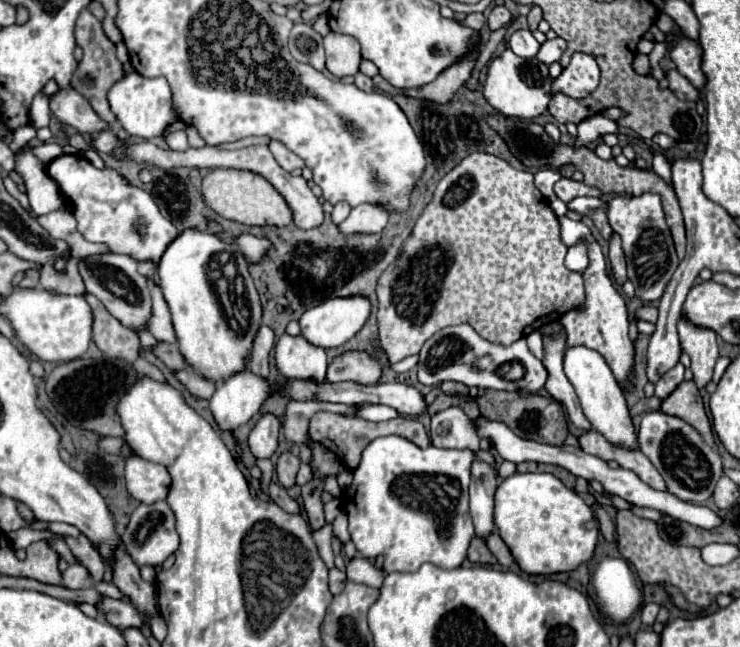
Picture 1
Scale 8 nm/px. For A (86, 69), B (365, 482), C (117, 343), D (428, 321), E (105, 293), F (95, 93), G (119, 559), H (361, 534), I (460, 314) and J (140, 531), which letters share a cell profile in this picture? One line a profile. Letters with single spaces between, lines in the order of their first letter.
A F
B H
C
D I
E
G
J

